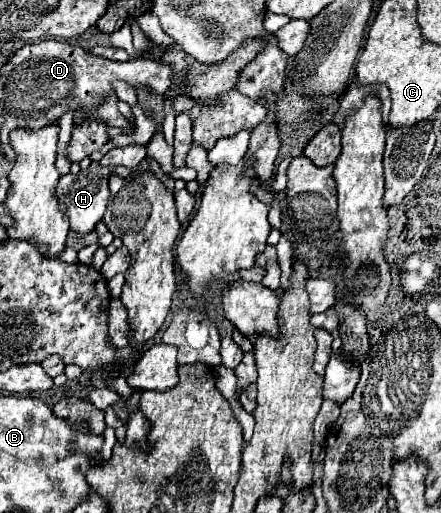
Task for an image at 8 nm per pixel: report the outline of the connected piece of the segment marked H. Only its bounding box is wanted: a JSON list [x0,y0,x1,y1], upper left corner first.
[58,161,110,235]

